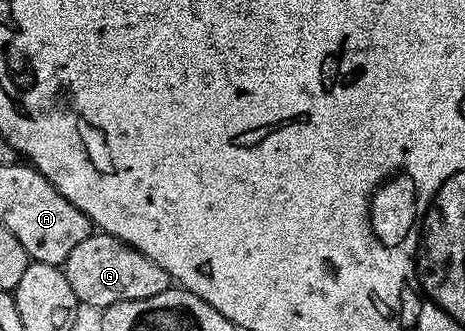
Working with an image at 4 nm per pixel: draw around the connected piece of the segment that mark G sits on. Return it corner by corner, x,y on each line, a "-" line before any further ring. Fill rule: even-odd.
100,230
83,238
83,242
67,254
63,271
71,290
75,290
78,305
85,307
86,304
96,310
110,308
119,302
155,298
155,294
163,294
171,286
167,270
163,270
159,262
151,262
147,254

